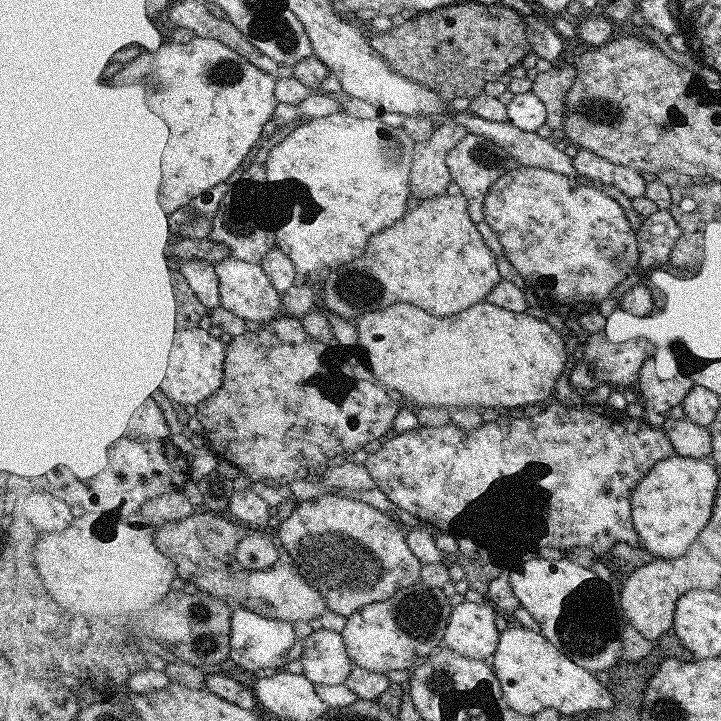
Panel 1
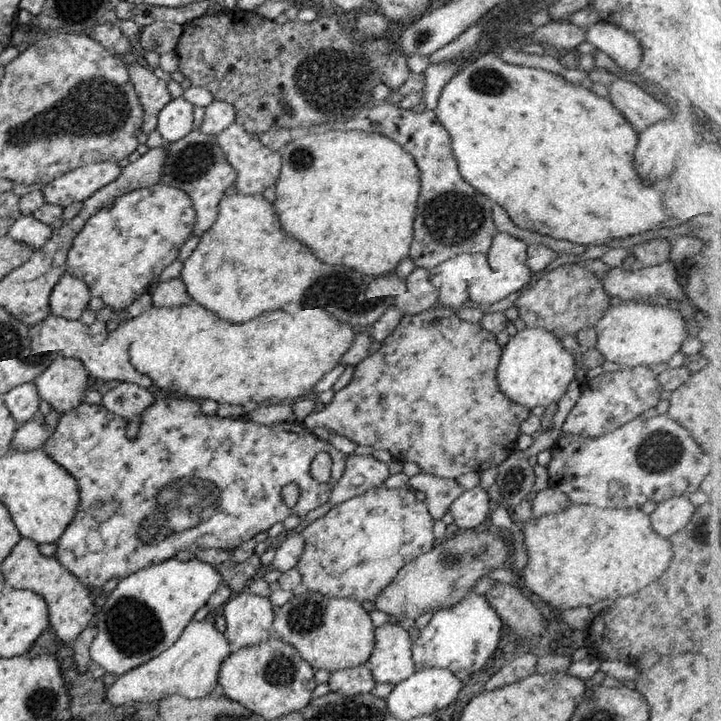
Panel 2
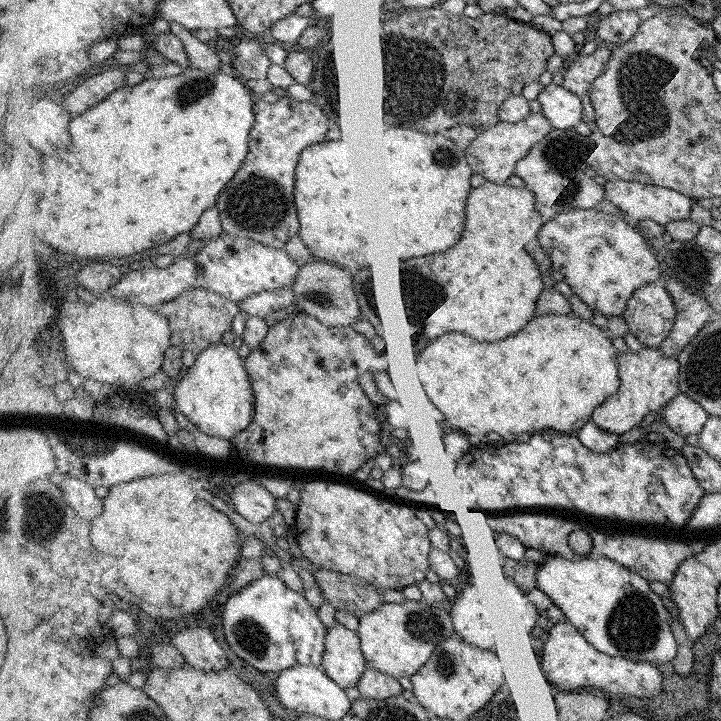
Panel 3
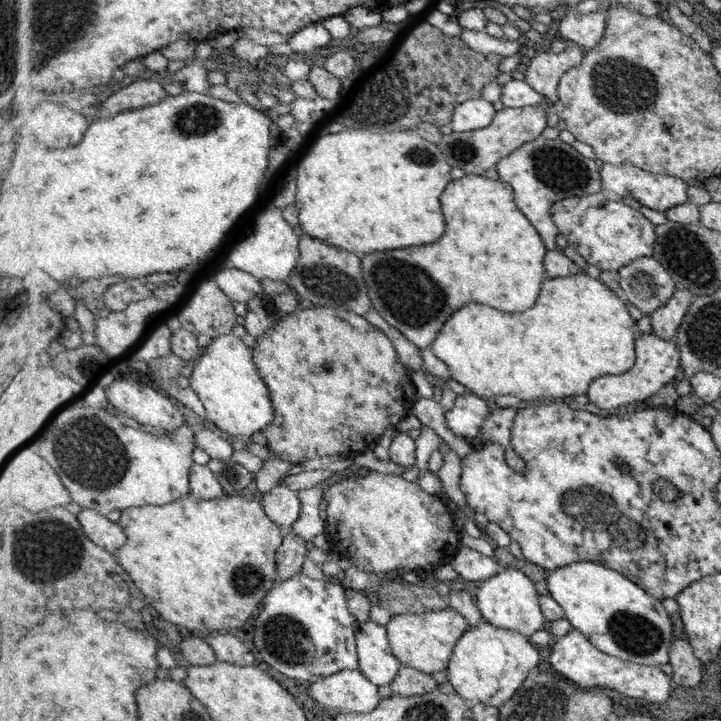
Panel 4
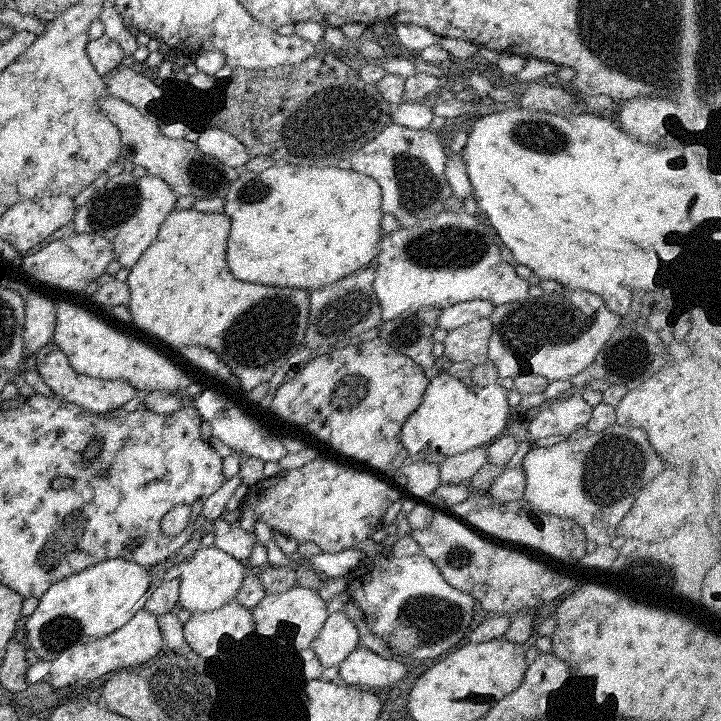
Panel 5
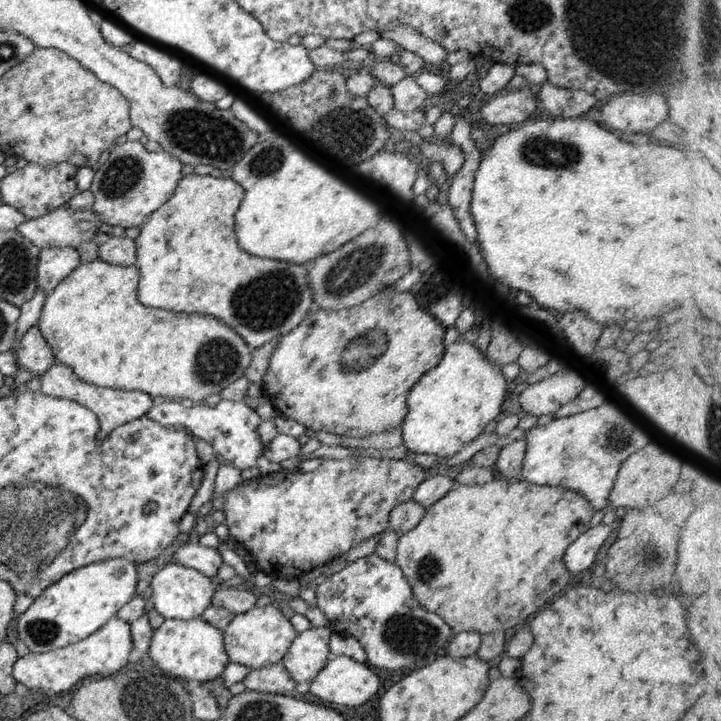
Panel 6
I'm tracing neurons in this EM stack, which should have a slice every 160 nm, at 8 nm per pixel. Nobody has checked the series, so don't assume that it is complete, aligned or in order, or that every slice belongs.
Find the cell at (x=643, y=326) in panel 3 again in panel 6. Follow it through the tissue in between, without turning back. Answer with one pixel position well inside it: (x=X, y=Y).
(x=54, y=265)

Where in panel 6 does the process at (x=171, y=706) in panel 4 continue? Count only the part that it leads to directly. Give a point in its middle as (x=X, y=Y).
(x=505, y=702)

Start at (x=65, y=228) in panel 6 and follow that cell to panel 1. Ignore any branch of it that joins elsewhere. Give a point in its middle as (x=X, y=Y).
(x=572, y=243)

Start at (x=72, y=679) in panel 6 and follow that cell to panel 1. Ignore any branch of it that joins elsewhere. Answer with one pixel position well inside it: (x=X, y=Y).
(x=533, y=675)

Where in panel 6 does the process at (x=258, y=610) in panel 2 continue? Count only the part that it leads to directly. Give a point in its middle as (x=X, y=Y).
(x=179, y=593)

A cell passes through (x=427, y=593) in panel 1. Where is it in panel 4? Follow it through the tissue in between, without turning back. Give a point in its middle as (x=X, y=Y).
(x=425, y=642)

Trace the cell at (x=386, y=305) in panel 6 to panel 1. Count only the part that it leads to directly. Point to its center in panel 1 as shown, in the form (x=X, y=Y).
(x=287, y=404)

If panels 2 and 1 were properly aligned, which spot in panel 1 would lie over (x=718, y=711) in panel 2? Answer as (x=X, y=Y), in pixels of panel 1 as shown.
(x=18, y=714)

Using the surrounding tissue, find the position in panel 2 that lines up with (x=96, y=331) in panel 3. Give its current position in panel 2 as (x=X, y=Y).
(x=643, y=317)

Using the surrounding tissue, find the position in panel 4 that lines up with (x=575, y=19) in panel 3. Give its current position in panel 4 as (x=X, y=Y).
(x=538, y=20)

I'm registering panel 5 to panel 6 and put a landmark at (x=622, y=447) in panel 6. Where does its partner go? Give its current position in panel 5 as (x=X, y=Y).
(x=607, y=479)

